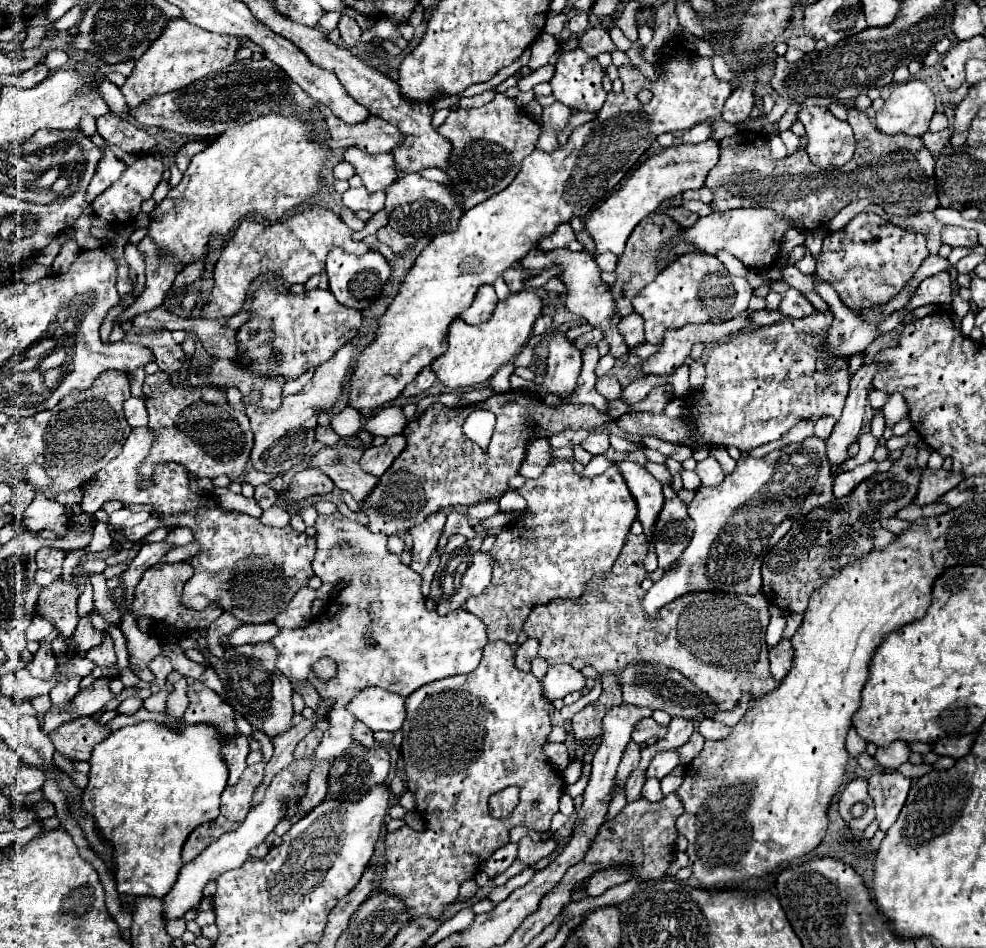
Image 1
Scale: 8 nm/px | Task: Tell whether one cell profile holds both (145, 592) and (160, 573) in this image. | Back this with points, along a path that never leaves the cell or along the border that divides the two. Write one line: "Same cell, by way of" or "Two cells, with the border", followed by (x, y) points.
Same cell, by way of (154, 585)

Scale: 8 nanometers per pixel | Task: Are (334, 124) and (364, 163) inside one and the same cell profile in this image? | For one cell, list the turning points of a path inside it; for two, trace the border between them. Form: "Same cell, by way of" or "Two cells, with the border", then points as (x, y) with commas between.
Two cells, with the border (342, 151), (351, 146), (358, 146), (359, 148), (362, 148), (365, 152), (368, 152), (369, 154), (380, 154), (383, 152), (392, 151)

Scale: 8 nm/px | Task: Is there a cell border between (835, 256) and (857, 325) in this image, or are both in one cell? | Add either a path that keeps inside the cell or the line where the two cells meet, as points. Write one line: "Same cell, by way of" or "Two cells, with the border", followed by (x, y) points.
Two cells, with the border (815, 273), (833, 285), (838, 297), (848, 308), (866, 311), (871, 306), (886, 304)

